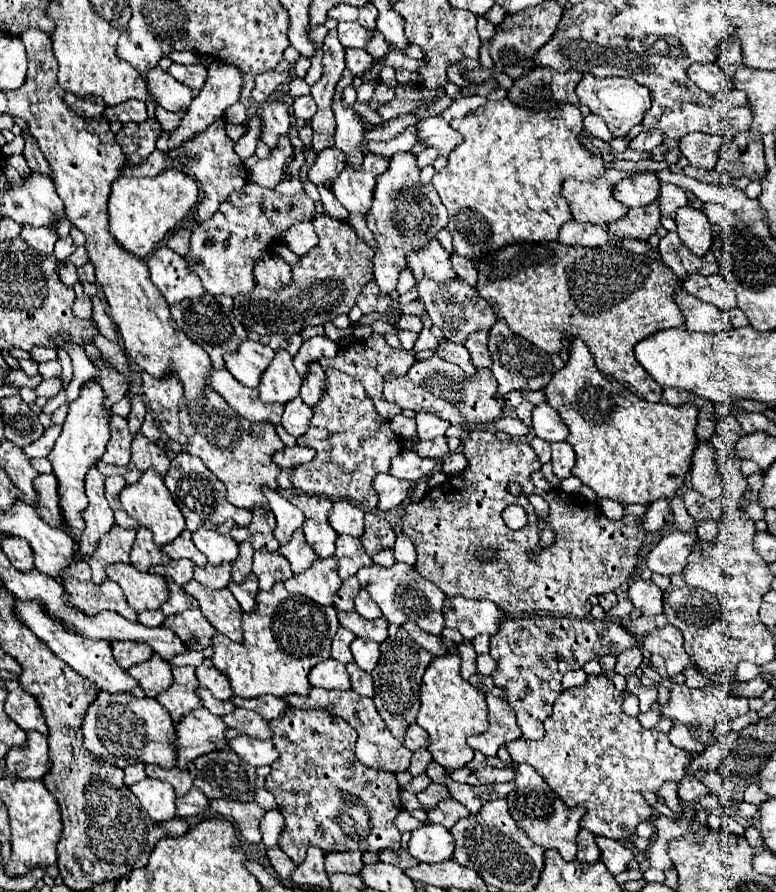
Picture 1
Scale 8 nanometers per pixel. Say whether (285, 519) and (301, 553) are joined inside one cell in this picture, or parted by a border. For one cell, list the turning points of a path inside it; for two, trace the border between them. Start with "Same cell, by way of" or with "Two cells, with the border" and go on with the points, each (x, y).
Two cells, with the border (281, 546), (283, 546), (283, 544), (288, 543), (288, 541), (290, 541), (291, 539), (291, 536), (294, 535), (294, 533), (298, 529), (302, 528)

